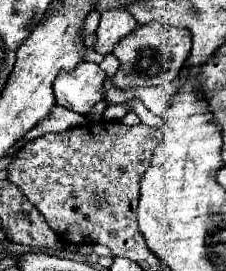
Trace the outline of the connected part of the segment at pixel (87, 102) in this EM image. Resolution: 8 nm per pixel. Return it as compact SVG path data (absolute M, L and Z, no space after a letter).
M82 62L72 72L62 72L54 80L56 102L72 112L86 116L104 96L106 72L92 62Z

